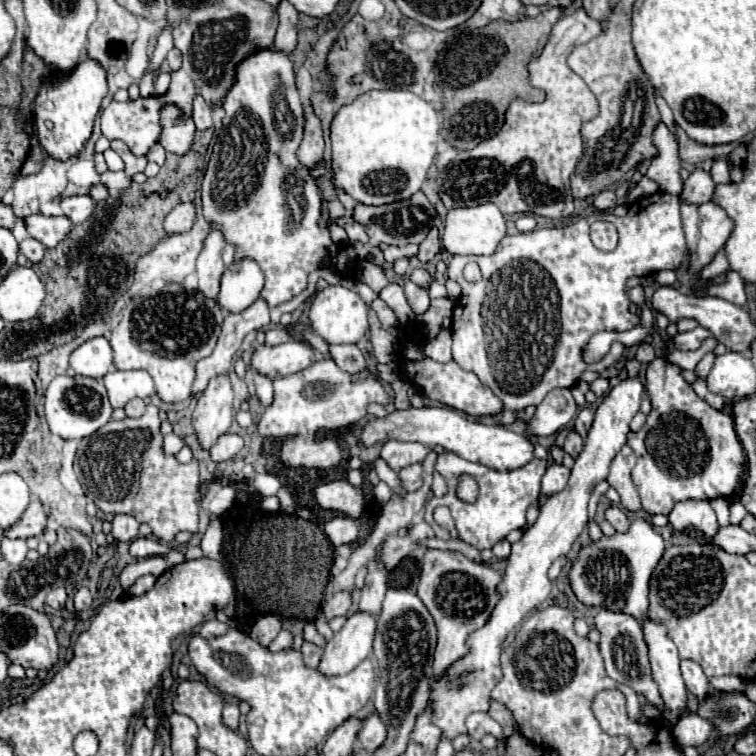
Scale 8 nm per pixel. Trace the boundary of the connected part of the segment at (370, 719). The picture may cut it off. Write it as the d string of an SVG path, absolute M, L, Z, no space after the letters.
M376 713L368 715L362 725L360 725L360 735L358 735L358 741L360 745L372 753L374 749L378 749L378 745L382 745L382 741L386 739L386 727L382 725L380 717Z

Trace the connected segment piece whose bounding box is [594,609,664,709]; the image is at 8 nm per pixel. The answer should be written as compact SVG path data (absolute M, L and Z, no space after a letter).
M600 609L596 619L594 619L596 629L602 633L600 637L600 649L602 649L602 657L604 657L604 665L606 665L606 673L622 683L632 687L638 695L644 695L648 703L656 705L658 709L664 709L664 701L660 697L658 685L652 679L652 671L650 671L650 661L648 661L648 647L644 643L642 637L642 629L638 625L638 621L626 613L610 613L608 609Z

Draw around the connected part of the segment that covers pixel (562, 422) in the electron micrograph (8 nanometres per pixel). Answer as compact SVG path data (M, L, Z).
M552 389L544 401L536 407L536 415L528 421L532 435L554 435L574 421L578 405L570 389Z

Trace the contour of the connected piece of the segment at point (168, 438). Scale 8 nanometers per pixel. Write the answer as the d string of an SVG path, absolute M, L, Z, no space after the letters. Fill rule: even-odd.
M174 433L164 435L164 455L176 455L180 451L180 447L182 447L180 441L184 441L184 439L176 437Z

